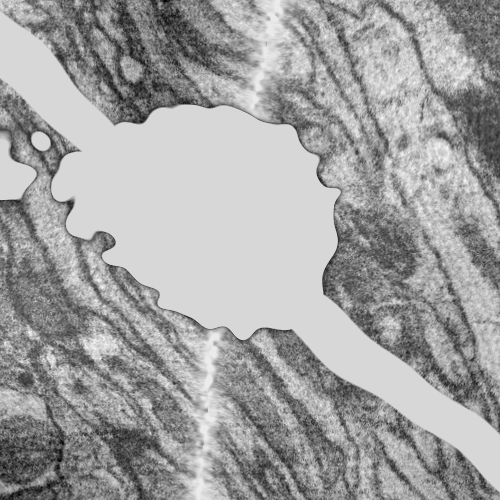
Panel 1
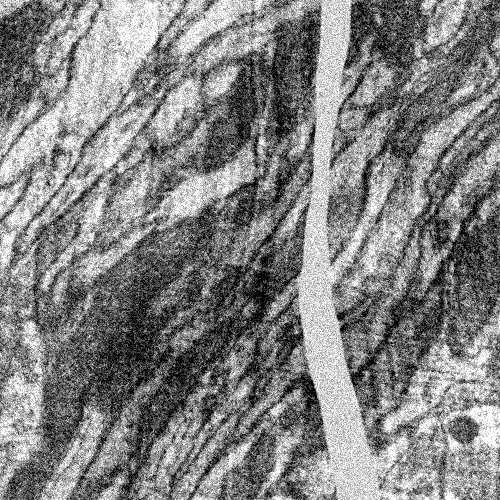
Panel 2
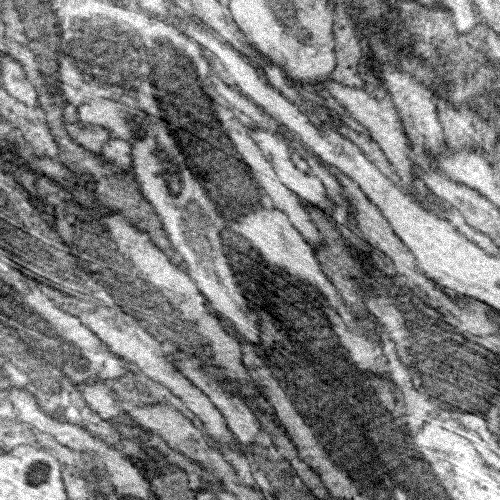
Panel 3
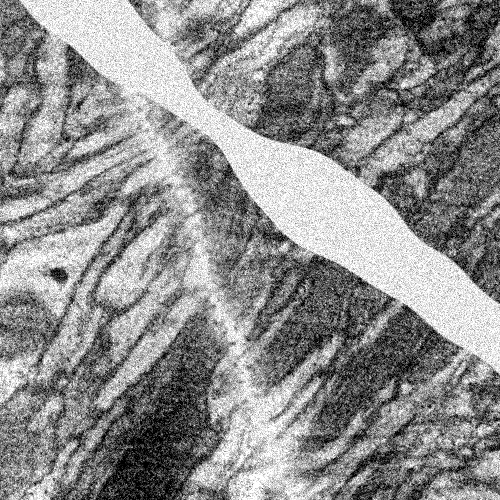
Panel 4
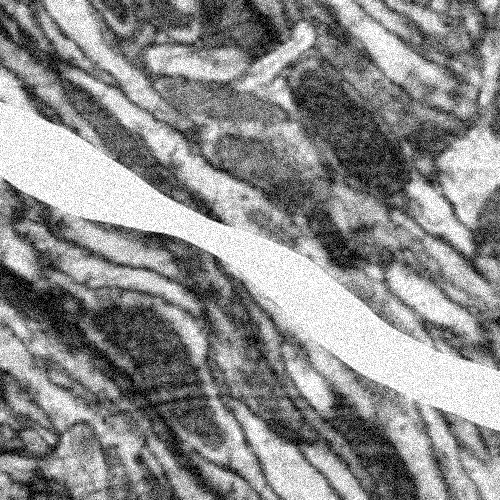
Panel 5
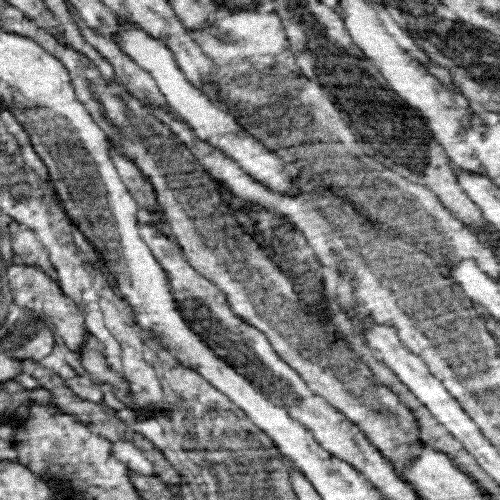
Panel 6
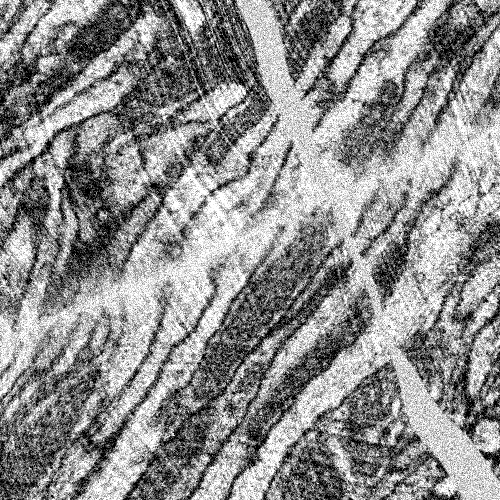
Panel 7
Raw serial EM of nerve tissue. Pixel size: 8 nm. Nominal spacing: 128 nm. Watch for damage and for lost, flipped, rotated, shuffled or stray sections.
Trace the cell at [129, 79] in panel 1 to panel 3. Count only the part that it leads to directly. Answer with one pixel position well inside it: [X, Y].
[112, 149]

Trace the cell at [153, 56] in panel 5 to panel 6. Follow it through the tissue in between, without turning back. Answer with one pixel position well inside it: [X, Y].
[259, 35]

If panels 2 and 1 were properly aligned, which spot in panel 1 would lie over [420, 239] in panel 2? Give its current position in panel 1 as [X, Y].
[45, 234]

